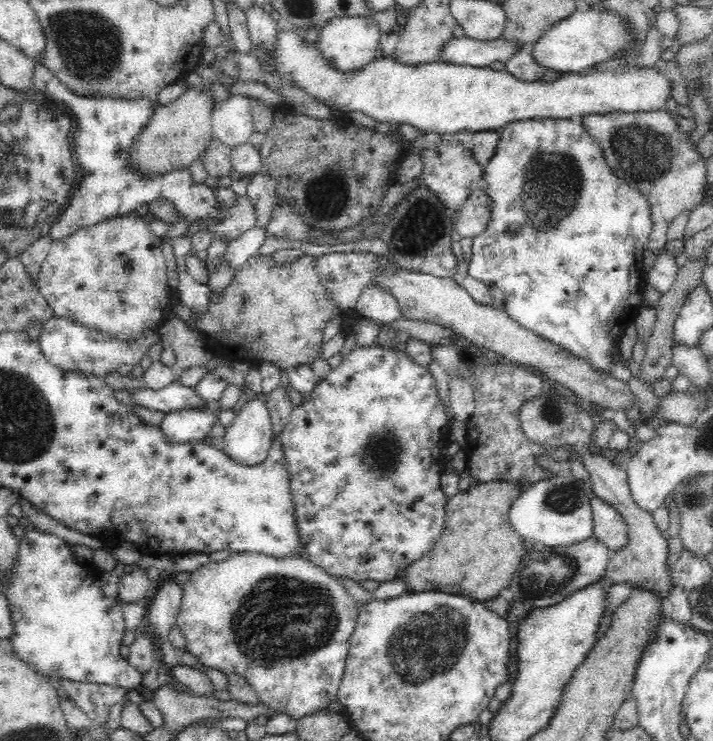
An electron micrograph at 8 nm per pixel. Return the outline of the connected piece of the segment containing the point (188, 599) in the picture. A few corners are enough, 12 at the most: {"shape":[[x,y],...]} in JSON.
{"shape":[[306,558],[192,572],[199,669],[294,720],[338,698],[359,604]]}

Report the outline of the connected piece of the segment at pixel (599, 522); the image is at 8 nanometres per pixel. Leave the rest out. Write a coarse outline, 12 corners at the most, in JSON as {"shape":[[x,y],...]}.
{"shape":[[596,495],[591,499],[593,537],[616,552],[627,542],[619,513]]}

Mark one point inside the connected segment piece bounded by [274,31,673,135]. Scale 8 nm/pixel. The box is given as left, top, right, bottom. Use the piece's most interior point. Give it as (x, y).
(436, 97)

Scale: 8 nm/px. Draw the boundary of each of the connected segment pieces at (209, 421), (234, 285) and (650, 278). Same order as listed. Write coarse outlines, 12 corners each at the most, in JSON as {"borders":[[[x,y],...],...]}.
{"borders":[[[204,410],[165,413],[159,424],[168,444],[203,440],[220,412]],[[252,256],[192,330],[229,361],[321,357],[317,257]],[[670,250],[656,254],[647,283],[661,296],[672,290],[679,266]]]}

